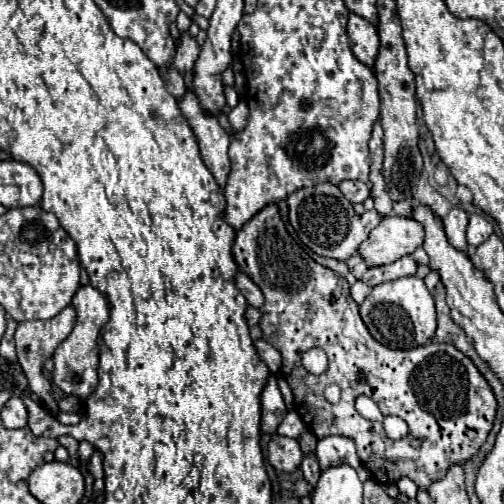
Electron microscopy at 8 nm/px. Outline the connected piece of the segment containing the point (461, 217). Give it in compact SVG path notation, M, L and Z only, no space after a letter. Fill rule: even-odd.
M454 206L450 210L450 214L444 218L446 236L448 236L448 242L454 248L468 250L468 244L466 244L466 226L468 226L468 214L462 208Z

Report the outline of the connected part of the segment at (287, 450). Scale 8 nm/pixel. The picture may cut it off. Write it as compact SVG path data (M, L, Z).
M274 434L268 444L267 460L277 471L290 473L302 462L302 450L296 440Z

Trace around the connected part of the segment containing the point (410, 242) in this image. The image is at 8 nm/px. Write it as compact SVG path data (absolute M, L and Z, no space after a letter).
M388 216L384 218L358 248L368 268L384 266L412 254L424 242L424 230L412 218Z

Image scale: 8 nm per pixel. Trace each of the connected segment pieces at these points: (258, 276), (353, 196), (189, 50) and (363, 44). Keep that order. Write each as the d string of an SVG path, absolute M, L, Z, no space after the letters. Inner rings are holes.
M268 204L268 208L260 210L248 224L242 226L242 230L238 230L232 254L240 272L250 276L266 298L264 306L260 308L260 328L264 332L264 340L282 354L282 372L284 380L294 392L294 410L318 440L324 436L346 436L354 440L362 466L376 482L394 484L408 476L420 490L426 490L432 482L442 480L450 466L464 464L480 450L492 430L498 404L488 382L482 378L476 366L452 344L428 342L412 350L390 350L376 342L358 314L358 304L350 298L348 288L344 286L346 280L336 272L316 264L290 238L284 222L280 220L276 204ZM310 348L322 348L328 354L328 370L320 376L310 374L302 366L302 354ZM360 394L372 398L378 404L382 416L400 416L410 428L408 436L390 440L382 422L362 418L354 408L354 402ZM410 438L422 440L420 448L412 448L408 444Z
M342 180L338 184L338 188L350 202L364 202L370 196L368 186L364 182L360 182L360 180Z
M184 32L184 34L180 36L180 44L178 44L178 50L176 50L176 56L174 56L174 66L176 66L176 70L178 70L178 72L192 70L198 52L200 52L200 46L198 46L196 38L192 38L188 32Z
M350 12L350 16L348 16L348 36L352 40L354 56L360 62L364 62L368 68L372 68L374 60L376 60L378 44L380 44L376 26L370 20Z

